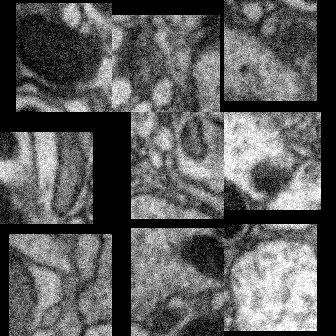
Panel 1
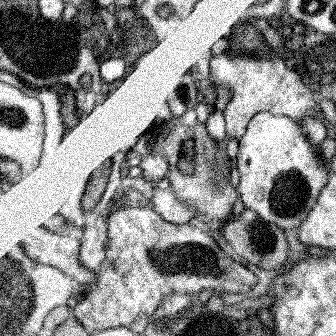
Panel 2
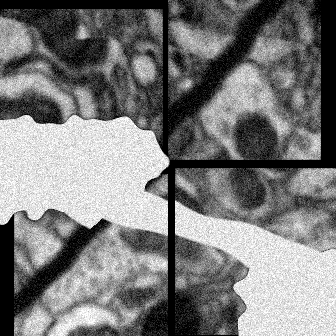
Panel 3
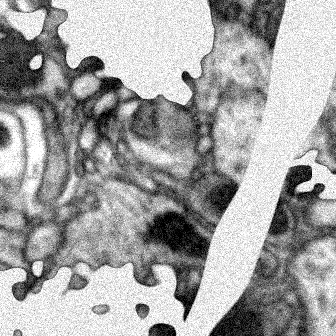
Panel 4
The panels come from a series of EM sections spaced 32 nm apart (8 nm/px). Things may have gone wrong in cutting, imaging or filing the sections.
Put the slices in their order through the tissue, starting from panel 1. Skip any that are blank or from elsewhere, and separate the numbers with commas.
1, 4, 3, 2

